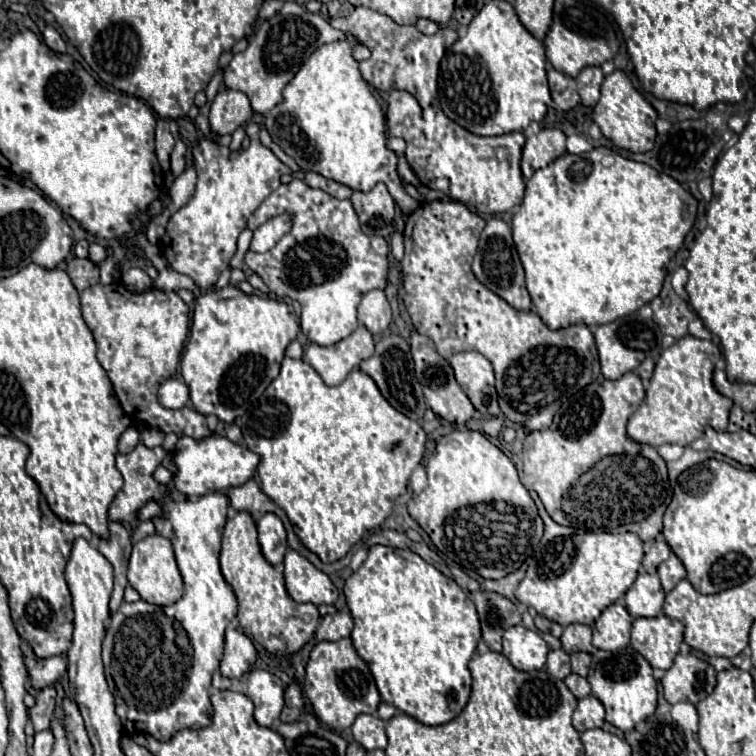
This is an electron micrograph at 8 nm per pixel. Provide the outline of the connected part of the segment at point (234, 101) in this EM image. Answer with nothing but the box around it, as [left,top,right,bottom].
[209,89,253,135]

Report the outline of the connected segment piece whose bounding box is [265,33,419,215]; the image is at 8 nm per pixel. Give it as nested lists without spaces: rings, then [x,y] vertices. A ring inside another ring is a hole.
[[[347,33],[345,39],[325,43],[305,61],[283,89],[283,103],[265,113],[271,139],[303,169],[343,183],[357,191],[371,191],[379,181],[387,185],[403,215],[419,203],[407,195],[397,175],[397,155],[387,147],[385,113],[359,73],[353,49],[359,41]]]

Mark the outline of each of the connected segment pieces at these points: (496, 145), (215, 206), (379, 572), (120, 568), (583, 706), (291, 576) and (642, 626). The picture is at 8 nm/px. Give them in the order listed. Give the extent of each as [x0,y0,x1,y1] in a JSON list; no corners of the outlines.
[[387,91,525,213],[161,123,291,291],[345,545,481,725],[97,521,131,613],[573,695,605,733],[285,549,339,605],[631,613,685,669]]

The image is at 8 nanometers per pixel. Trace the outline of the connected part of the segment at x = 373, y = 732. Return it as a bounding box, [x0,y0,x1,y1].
[351,715,387,749]

